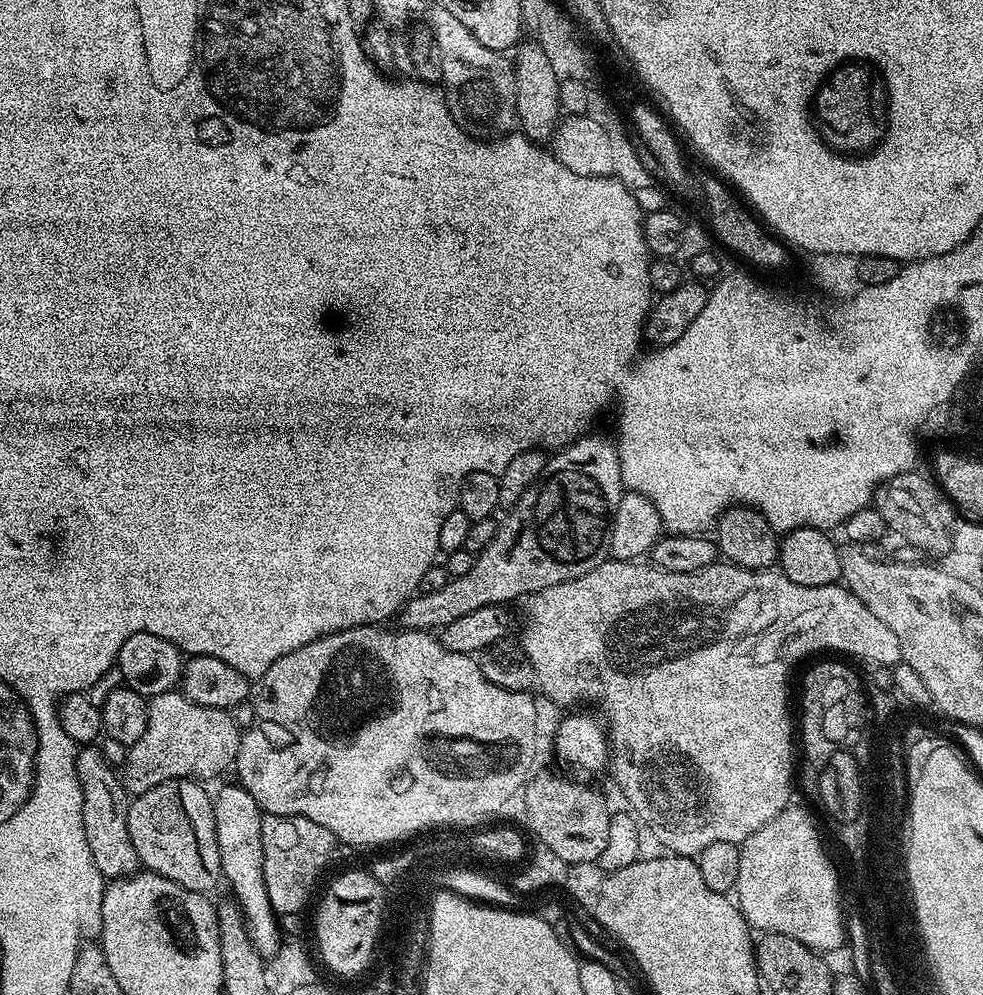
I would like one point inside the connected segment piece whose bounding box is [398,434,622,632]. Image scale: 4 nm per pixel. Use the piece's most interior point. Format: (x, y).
(559, 530)

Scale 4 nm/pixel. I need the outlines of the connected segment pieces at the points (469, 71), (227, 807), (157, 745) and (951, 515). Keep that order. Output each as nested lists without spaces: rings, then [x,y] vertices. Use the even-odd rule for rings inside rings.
[[[439,6],[433,7],[430,27],[438,42],[438,50],[442,54],[442,74],[439,83],[444,84],[442,95],[448,105],[448,113],[454,118],[457,128],[467,132],[469,137],[481,142],[492,142],[497,138],[509,135],[517,127],[516,118],[516,70],[513,61],[503,52],[490,50],[490,46],[482,46],[450,10]]]
[[[238,782],[224,784],[214,792],[212,813],[214,814],[214,830],[218,838],[218,858],[223,883],[232,887],[231,895],[240,905],[244,916],[245,928],[250,942],[264,958],[272,956],[282,941],[281,925],[278,913],[270,906],[270,898],[266,894],[266,884],[262,874],[262,822],[264,816],[254,802],[254,798]]]
[[[179,690],[151,697],[146,734],[142,734],[142,738],[138,738],[138,742],[134,742],[127,749],[128,757],[124,760],[124,772],[122,768],[122,783],[125,789],[129,793],[139,794],[164,784],[167,780],[205,782],[204,780],[210,779],[211,776],[222,775],[227,768],[229,771],[236,763],[242,728],[228,716],[231,715],[223,708],[198,706],[198,702],[190,702],[190,698],[186,698]]]
[[[920,470],[903,472],[884,481],[876,490],[874,506],[888,523],[888,532],[897,532],[908,544],[920,552],[933,552],[936,558],[944,556],[951,548],[958,523],[958,512],[944,495],[935,479],[926,477]]]

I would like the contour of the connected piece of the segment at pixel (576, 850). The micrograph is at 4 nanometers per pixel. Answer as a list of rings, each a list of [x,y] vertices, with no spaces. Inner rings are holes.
[[[538,772],[522,789],[524,816],[528,819],[529,830],[537,836],[535,839],[550,846],[568,864],[591,864],[599,861],[602,850],[606,850],[606,838],[610,838],[610,818],[613,813],[613,809],[608,808],[604,801],[603,794],[598,789],[591,788],[588,785],[591,783],[581,782],[571,775]]]

